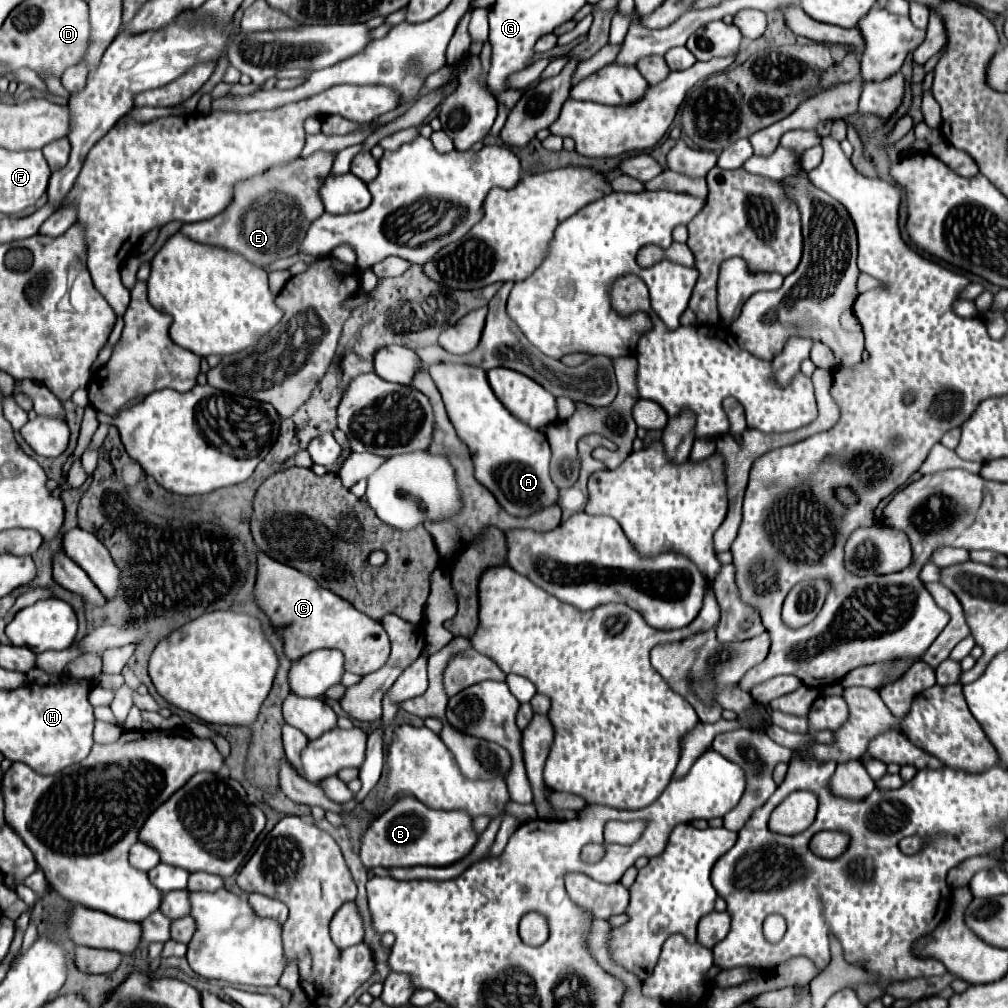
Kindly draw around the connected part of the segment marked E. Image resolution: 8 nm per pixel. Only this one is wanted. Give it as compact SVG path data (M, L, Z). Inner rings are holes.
M317 151L307 159L295 159L295 163L271 167L267 187L265 187L265 183L261 185L261 177L253 177L245 183L237 183L233 203L221 215L217 215L217 219L207 219L205 223L183 225L181 233L191 237L193 241L199 241L199 243L205 243L205 245L219 245L223 249L239 253L259 267L265 267L267 263L273 263L273 261L283 259L283 257L291 257L291 255L297 253L297 247L301 245L301 239L305 239L307 229L313 223L313 219L321 217L323 211L325 211L323 203L319 199L319 187L321 187L325 175L329 175L333 159L335 159L335 153Z

